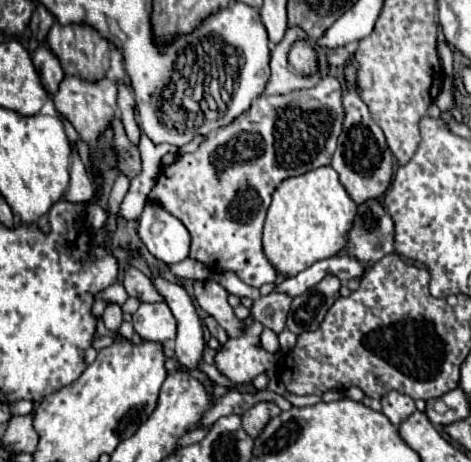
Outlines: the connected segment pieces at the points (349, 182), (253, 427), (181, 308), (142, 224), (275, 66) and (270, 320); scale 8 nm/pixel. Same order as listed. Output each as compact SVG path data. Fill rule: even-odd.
M352 64L344 68L344 80L346 80L346 90L342 92L342 106L346 114L344 114L342 134L338 136L338 146L330 166L338 172L340 182L348 190L350 198L360 204L360 202L366 202L368 198L380 198L388 190L394 174L392 172L394 160L386 146L380 126L372 122L368 106L364 106L362 98L356 92L356 68Z
M256 402L248 412L242 414L242 426L248 432L248 436L256 438L260 434L260 430L264 430L264 426L268 424L270 418L274 418L276 414L280 414L280 408L274 402Z
M152 278L152 280L178 320L178 334L174 340L176 360L186 368L198 368L198 360L202 358L202 350L204 350L204 336L202 336L202 320L190 296L180 284L172 284L162 278Z
M148 202L138 218L138 236L148 252L166 264L188 258L190 234L186 226L156 202Z
M288 28L284 40L272 48L270 54L270 78L264 94L286 94L296 88L296 72L288 68L288 50L298 40L298 30Z
M278 292L260 296L258 300L254 300L250 308L250 316L252 320L258 320L266 328L272 328L276 334L280 334L286 326L286 314L290 310L290 302L292 298L288 298L286 294L278 294Z

